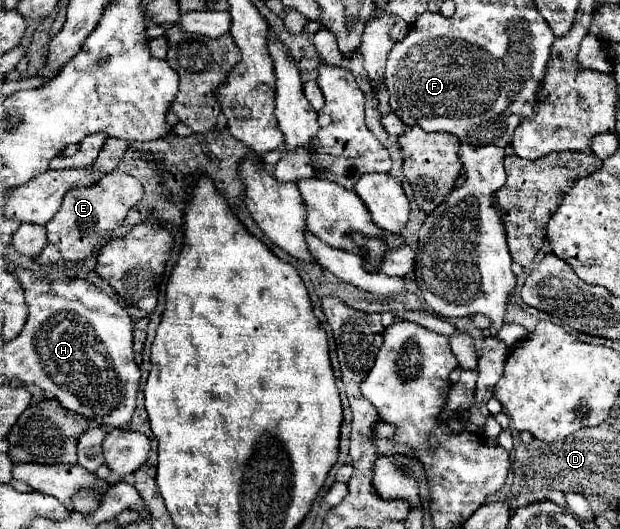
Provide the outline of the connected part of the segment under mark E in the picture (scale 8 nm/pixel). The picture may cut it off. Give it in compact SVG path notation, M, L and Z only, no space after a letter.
M111 172L101 178L99 186L91 188L71 188L63 196L59 212L51 218L51 222L45 224L47 228L47 246L39 254L39 262L43 266L71 260L81 262L87 256L93 254L93 250L99 248L105 234L119 228L127 212L143 198L143 186L139 182L125 174L125 172Z

